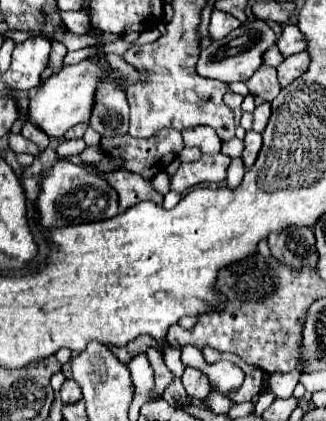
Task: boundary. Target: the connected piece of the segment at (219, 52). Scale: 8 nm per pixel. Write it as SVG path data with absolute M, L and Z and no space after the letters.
M252 21L246 25L240 25L238 29L234 29L230 35L226 35L220 41L212 41L206 49L200 51L198 57L198 75L200 77L210 77L210 79L218 79L224 83L232 83L232 81L248 81L254 71L262 65L262 53L276 43L276 35L274 31L268 27L268 23L264 21Z

